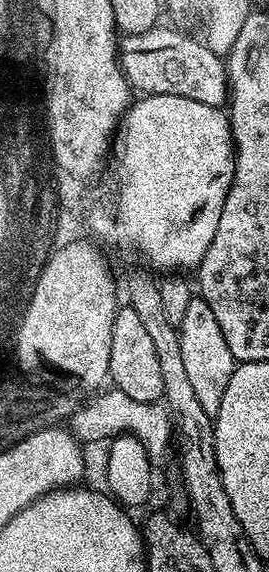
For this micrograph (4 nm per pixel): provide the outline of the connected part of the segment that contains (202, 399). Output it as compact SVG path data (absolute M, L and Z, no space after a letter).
M194 297L188 302L177 336L179 349L183 349L183 365L187 378L195 389L195 397L203 405L204 411L215 417L219 413L219 405L223 405L223 393L231 382L235 360L223 337L223 329L219 329L219 320L215 318L211 305L207 305L205 299Z

